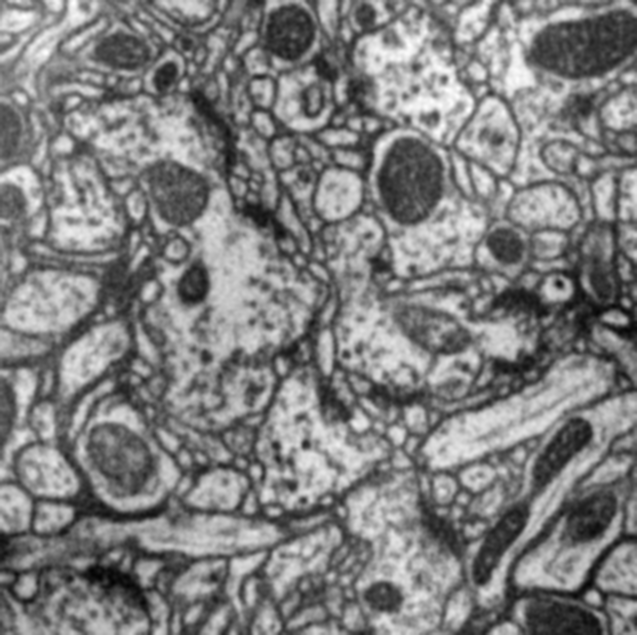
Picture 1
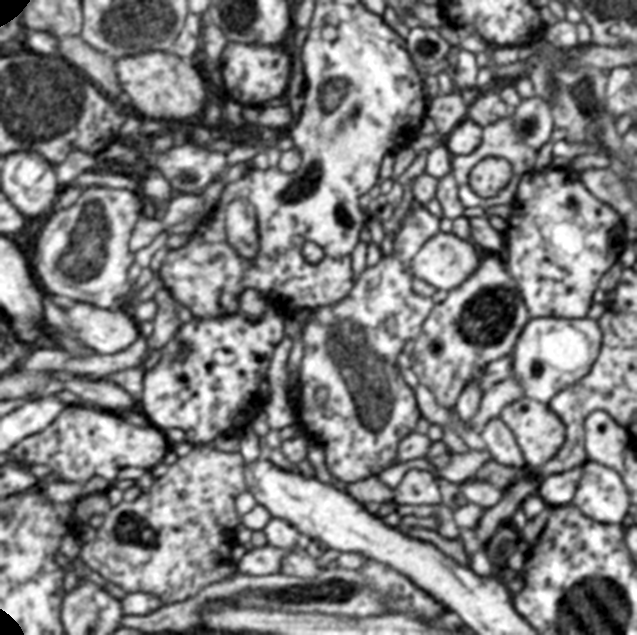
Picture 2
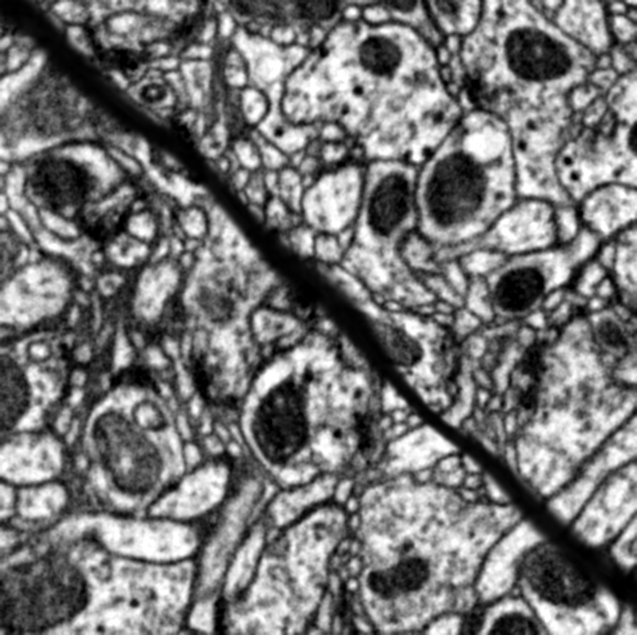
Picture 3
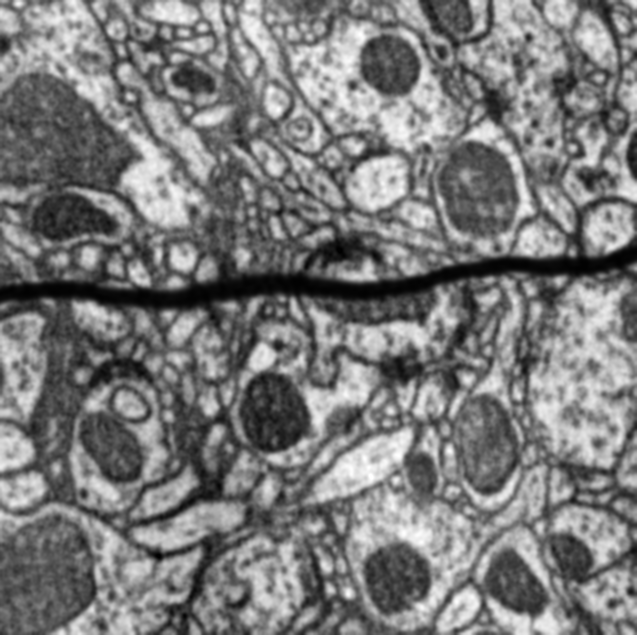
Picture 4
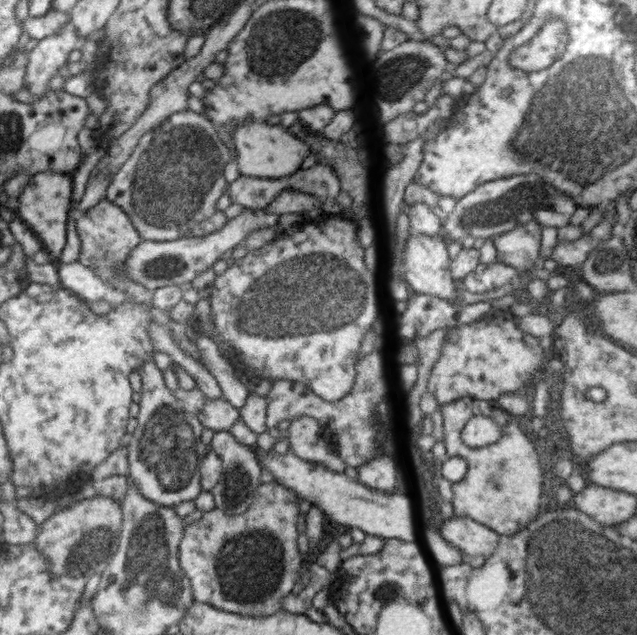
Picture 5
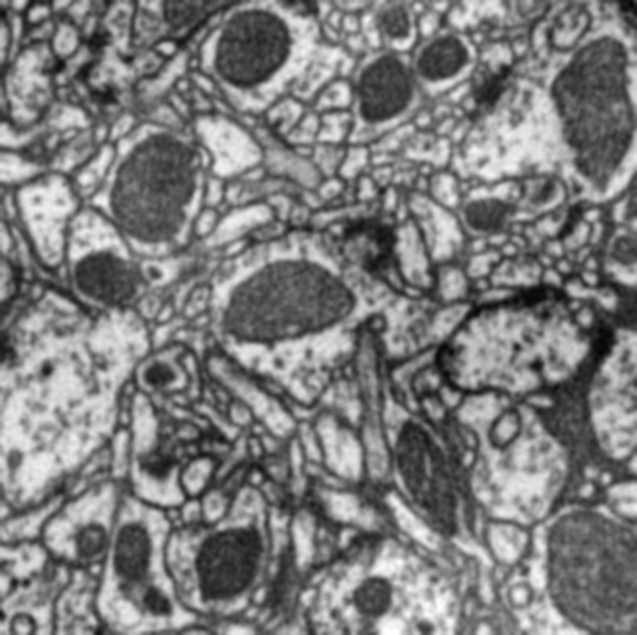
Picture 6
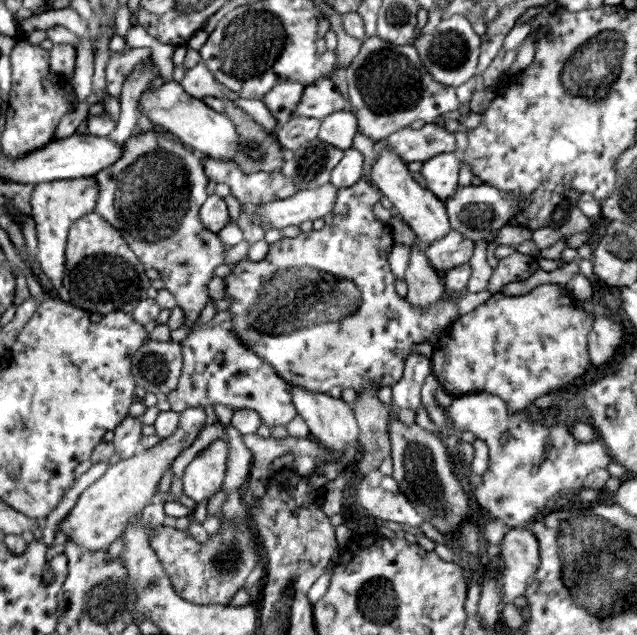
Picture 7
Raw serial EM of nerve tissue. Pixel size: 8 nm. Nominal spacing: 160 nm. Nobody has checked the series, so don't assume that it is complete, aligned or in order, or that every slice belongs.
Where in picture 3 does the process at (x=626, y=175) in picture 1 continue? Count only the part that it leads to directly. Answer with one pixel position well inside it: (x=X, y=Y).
(x=608, y=210)

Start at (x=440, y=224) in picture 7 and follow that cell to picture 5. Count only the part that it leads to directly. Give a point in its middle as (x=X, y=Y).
(x=426, y=263)

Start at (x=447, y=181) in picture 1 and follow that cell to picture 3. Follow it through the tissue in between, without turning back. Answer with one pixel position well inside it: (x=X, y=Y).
(x=383, y=218)

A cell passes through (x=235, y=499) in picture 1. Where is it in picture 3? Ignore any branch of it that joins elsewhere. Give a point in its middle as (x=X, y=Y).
(x=200, y=492)

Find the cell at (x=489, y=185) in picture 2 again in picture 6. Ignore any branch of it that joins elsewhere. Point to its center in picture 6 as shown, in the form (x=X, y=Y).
(x=269, y=47)

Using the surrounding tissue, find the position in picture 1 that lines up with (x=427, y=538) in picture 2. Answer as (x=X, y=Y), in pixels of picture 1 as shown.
(x=560, y=362)

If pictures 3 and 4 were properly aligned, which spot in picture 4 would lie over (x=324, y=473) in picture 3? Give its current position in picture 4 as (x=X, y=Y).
(x=314, y=467)

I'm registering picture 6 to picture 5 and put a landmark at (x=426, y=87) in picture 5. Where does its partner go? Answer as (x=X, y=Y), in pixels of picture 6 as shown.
(x=456, y=80)

